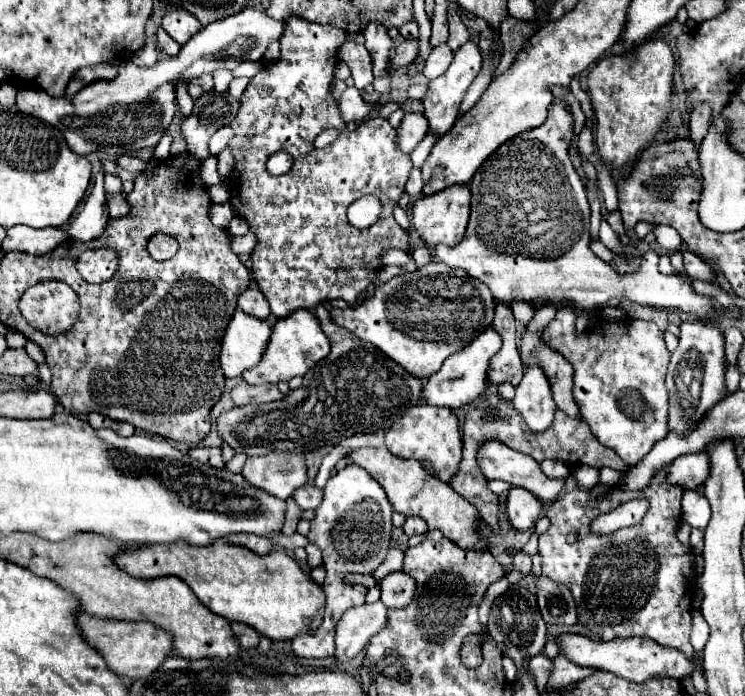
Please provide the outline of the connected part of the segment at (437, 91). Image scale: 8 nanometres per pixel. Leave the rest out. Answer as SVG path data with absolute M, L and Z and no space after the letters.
M471 39L471 41L467 41L465 45L461 45L455 51L455 57L453 57L453 63L449 65L449 69L441 77L437 77L437 79L433 79L429 83L427 95L423 99L423 109L425 109L425 115L429 119L429 131L433 131L433 133L447 133L453 127L453 123L455 123L455 119L459 115L459 105L461 105L469 85L475 81L477 73L481 71L481 65L483 65L481 49Z

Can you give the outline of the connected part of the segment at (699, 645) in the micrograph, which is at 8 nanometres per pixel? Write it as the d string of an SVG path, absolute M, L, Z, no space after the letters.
M693 609L693 633L691 633L691 645L695 647L695 651L701 651L707 643L707 637L709 637L709 627L707 627L707 621L703 619L701 611L699 609Z

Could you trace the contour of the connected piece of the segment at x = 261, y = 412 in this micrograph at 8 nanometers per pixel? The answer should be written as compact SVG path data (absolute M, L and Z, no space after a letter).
M325 305L315 309L323 331L331 337L331 353L307 375L303 385L281 401L243 405L217 419L217 431L237 453L267 455L271 451L315 451L355 433L387 431L409 407L421 403L423 381L383 355L371 343L363 343L351 331L331 323Z

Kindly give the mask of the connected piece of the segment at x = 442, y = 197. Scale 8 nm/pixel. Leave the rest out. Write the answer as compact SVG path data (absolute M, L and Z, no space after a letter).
M469 185L463 187L447 187L447 191L439 191L429 197L419 197L413 207L411 207L411 227L419 233L419 239L427 247L437 247L439 243L455 247L455 243L461 243L467 221L469 221L469 199L471 191L467 189Z

